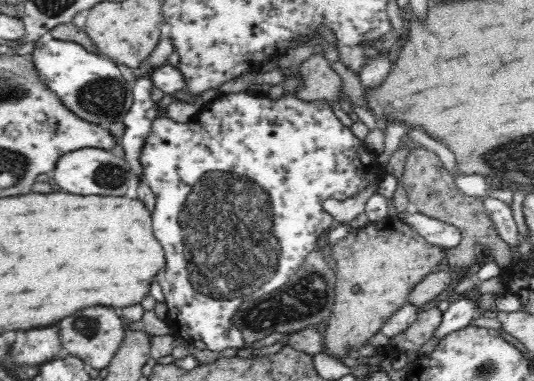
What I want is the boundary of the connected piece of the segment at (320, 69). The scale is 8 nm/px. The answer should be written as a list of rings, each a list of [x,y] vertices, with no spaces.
[[[318,52],[299,65],[300,84],[294,96],[301,101],[325,100],[329,106],[343,99],[342,80],[325,59],[323,52]]]

